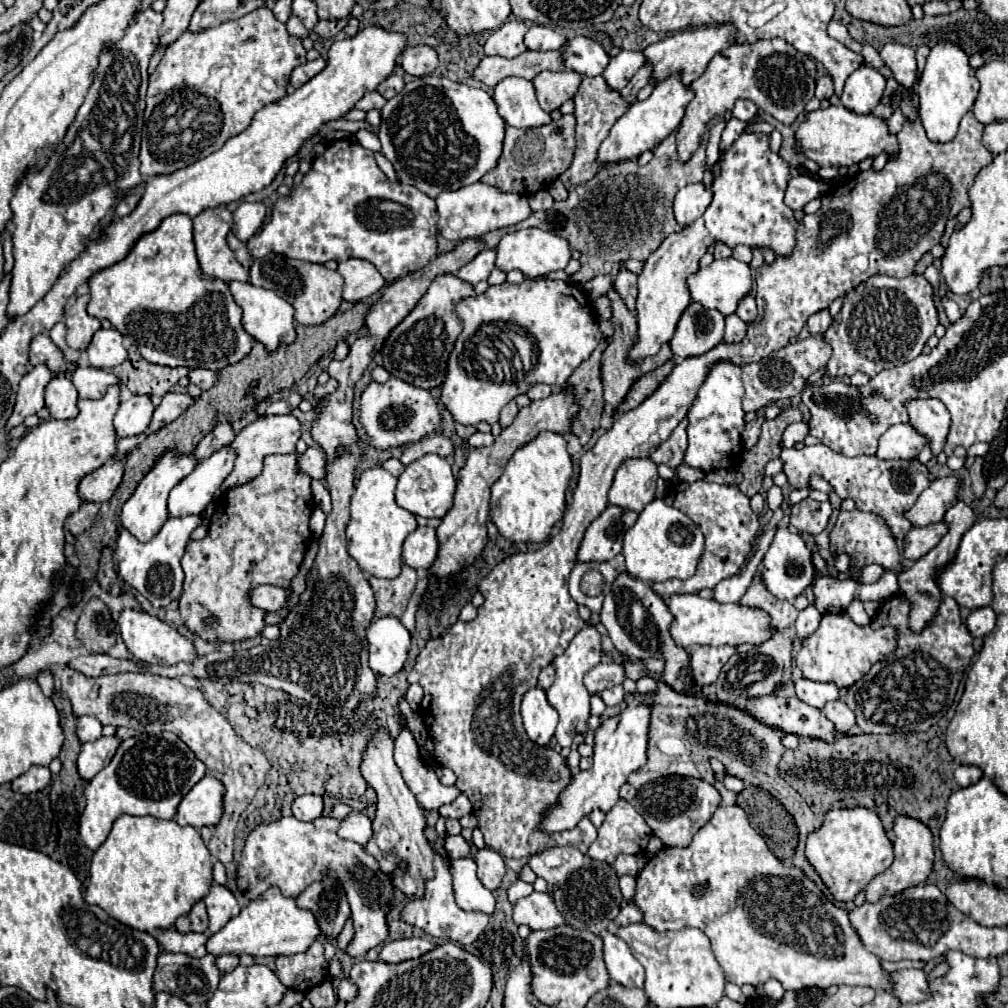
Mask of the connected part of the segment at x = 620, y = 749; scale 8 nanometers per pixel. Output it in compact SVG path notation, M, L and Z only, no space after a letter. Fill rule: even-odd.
M626 695L628 707L604 721L596 731L596 745L594 745L594 765L588 771L580 771L578 775L572 775L570 783L560 791L556 803L552 803L548 809L540 815L540 831L552 835L560 831L568 831L580 823L582 817L590 815L594 809L600 809L608 813L616 801L618 791L626 783L628 775L642 767L646 763L646 741L648 741L648 723L650 723L650 707L646 701L648 695Z

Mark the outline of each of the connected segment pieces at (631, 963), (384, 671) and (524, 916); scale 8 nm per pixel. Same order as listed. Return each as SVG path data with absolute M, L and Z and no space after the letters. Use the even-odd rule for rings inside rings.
M606 933L602 939L604 939L604 961L610 979L614 979L624 987L642 987L644 967L636 961L630 947L614 933Z
M374 615L366 631L370 669L376 675L396 675L410 651L410 633L394 615Z
M534 891L528 897L522 897L514 905L512 919L516 925L528 925L530 929L552 929L558 925L564 925L562 915L558 913L552 897L548 893L538 893Z

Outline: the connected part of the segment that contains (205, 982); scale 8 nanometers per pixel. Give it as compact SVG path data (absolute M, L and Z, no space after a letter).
M164 951L158 957L158 967L156 967L156 973L154 973L154 989L170 993L170 987L166 985L166 981L160 975L162 967L166 967L166 965L180 967L176 971L176 981L178 983L176 983L174 995L184 999L188 1005L192 1005L192 1003L202 1003L204 1005L218 987L220 971L216 967L216 957L214 955L194 959L194 957L184 955L184 953Z

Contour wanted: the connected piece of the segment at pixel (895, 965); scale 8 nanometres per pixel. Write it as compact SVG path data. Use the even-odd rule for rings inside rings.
M881 961L882 967L888 971L888 972L893 972L897 970L901 970L904 968L919 968L922 969L925 965L925 962L923 961L900 961L900 962L886 962L886 961Z

